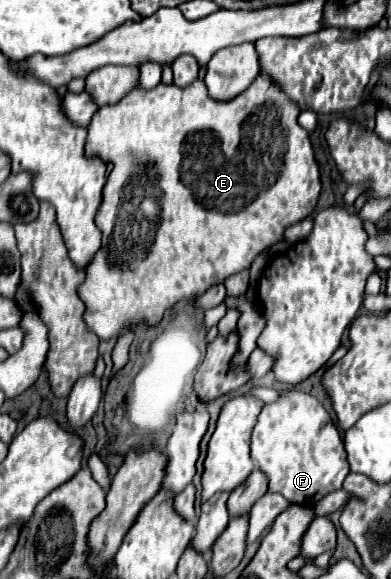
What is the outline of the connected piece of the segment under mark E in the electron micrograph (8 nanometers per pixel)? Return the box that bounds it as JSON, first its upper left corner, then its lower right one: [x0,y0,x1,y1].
[78,75,320,341]

